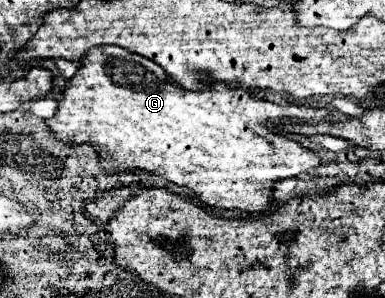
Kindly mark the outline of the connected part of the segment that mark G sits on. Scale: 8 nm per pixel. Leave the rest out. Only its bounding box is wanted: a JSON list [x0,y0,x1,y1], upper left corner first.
[46,45,330,213]

